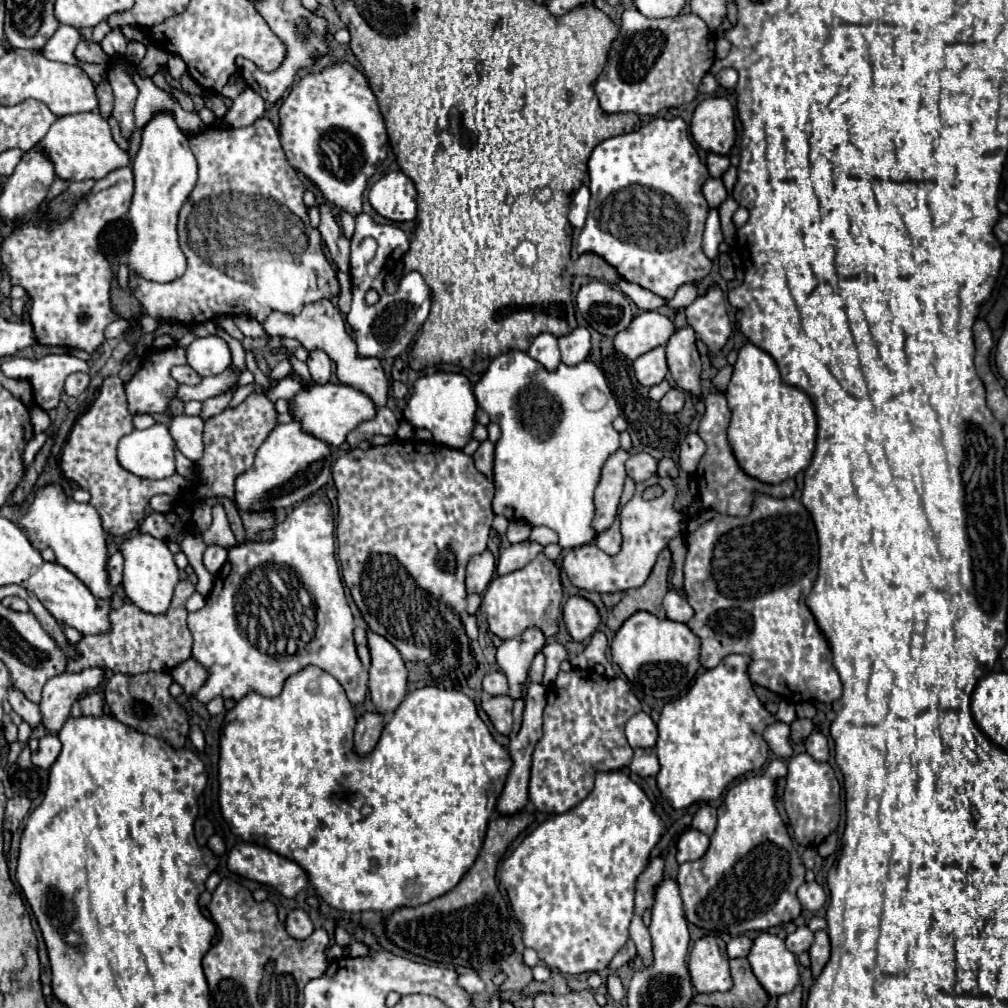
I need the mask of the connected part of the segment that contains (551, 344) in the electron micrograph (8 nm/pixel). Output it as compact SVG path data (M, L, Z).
M542 333L538 335L530 349L528 355L538 361L540 365L546 367L546 371L556 371L556 367L560 365L560 351L558 351L558 339L550 333Z

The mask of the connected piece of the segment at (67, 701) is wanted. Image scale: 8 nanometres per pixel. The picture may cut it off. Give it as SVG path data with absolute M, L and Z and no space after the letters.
M100 667L84 669L82 673L60 673L46 681L42 689L42 725L56 733L60 725L70 717L72 701L76 701L80 695L98 689L98 685L104 681L104 671Z

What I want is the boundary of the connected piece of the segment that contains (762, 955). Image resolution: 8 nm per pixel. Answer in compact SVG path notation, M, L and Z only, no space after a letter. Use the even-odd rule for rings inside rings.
M760 933L748 955L752 971L770 997L790 993L798 979L796 957L786 949L784 941L770 933Z

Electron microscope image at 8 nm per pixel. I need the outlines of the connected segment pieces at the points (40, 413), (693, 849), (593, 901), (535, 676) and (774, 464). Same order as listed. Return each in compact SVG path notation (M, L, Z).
M32 407L30 409L30 417L32 417L32 425L34 425L34 433L42 433L50 427L50 417L44 409L40 407Z
M688 829L680 841L678 841L678 853L676 859L678 863L686 863L686 861L696 861L700 859L710 847L710 837L696 831L696 829Z
M610 771L610 773L598 773L596 775L596 783L594 789L590 791L590 795L580 801L572 811L568 813L560 813L548 821L544 821L542 825L538 825L500 865L500 883L508 893L512 911L516 915L516 919L522 923L522 939L526 947L532 947L538 957L548 965L548 967L556 967L560 973L564 975L582 975L582 973L600 973L608 967L608 961L620 951L620 947L628 941L628 927L630 927L630 919L634 915L634 891L636 891L636 879L638 875L646 869L648 865L648 857L650 851L654 849L654 845L660 841L660 837L664 835L666 827L662 823L662 819L654 813L650 799L646 797L646 793L622 771Z
M538 653L532 661L532 667L530 667L530 681L532 683L542 683L542 675L544 675L544 655Z
M746 343L728 383L728 407L732 411L728 425L728 443L738 467L766 485L778 485L810 465L816 445L816 413L808 395L780 381L780 371L768 353Z

